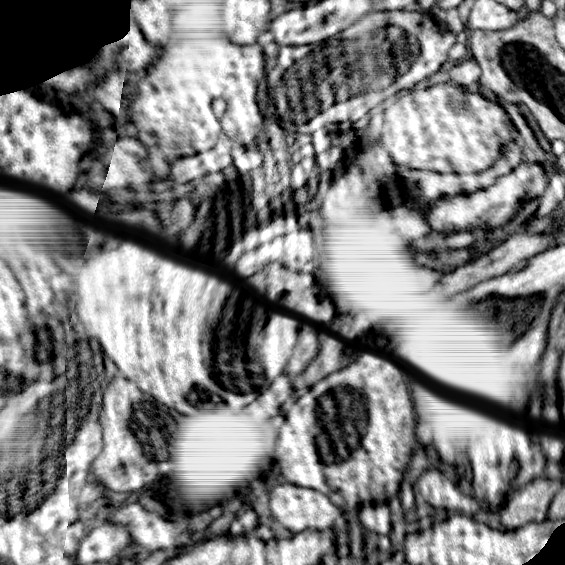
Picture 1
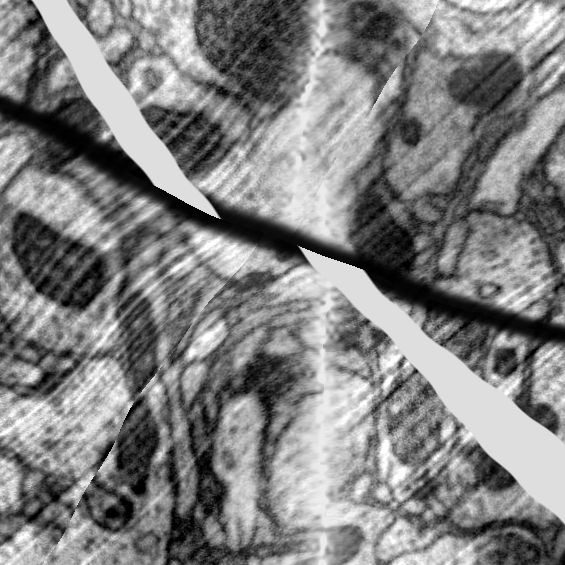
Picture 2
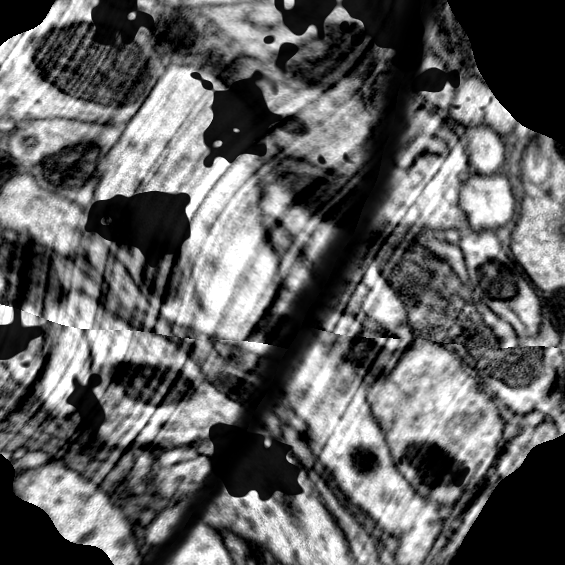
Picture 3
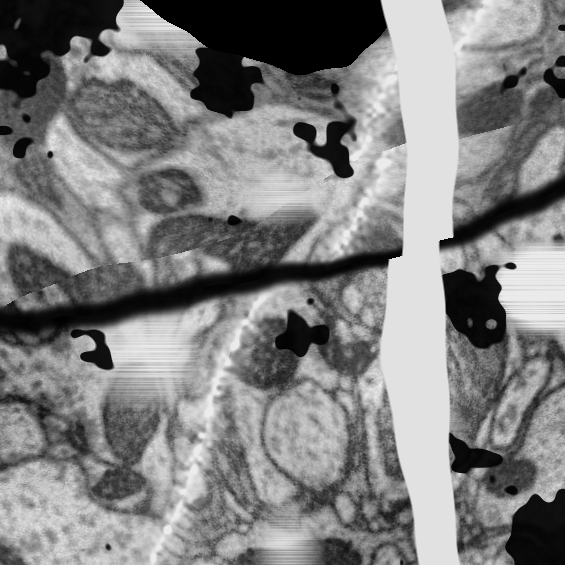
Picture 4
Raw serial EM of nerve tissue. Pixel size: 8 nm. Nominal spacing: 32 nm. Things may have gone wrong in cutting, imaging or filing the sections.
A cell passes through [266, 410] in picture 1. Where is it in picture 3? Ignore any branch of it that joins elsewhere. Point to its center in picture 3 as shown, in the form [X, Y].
[117, 278]

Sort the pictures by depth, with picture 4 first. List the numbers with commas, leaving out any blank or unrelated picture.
4, 1, 2, 3

